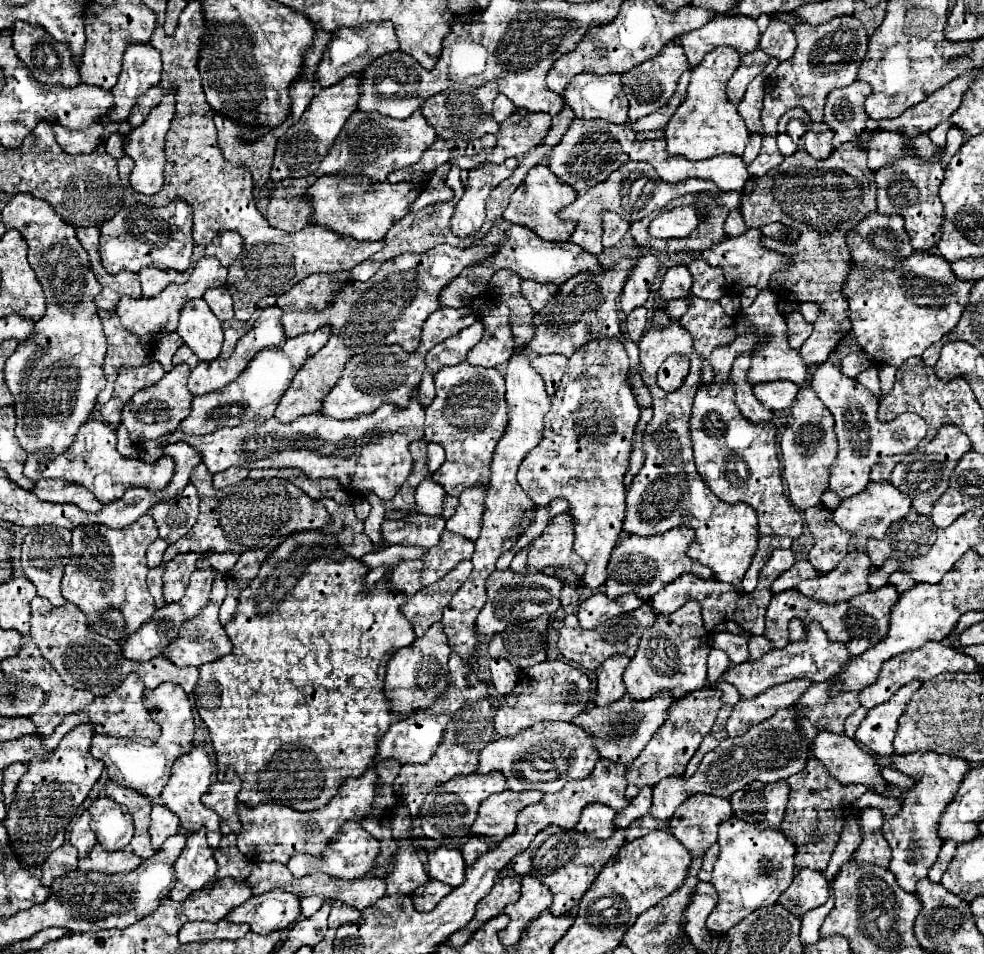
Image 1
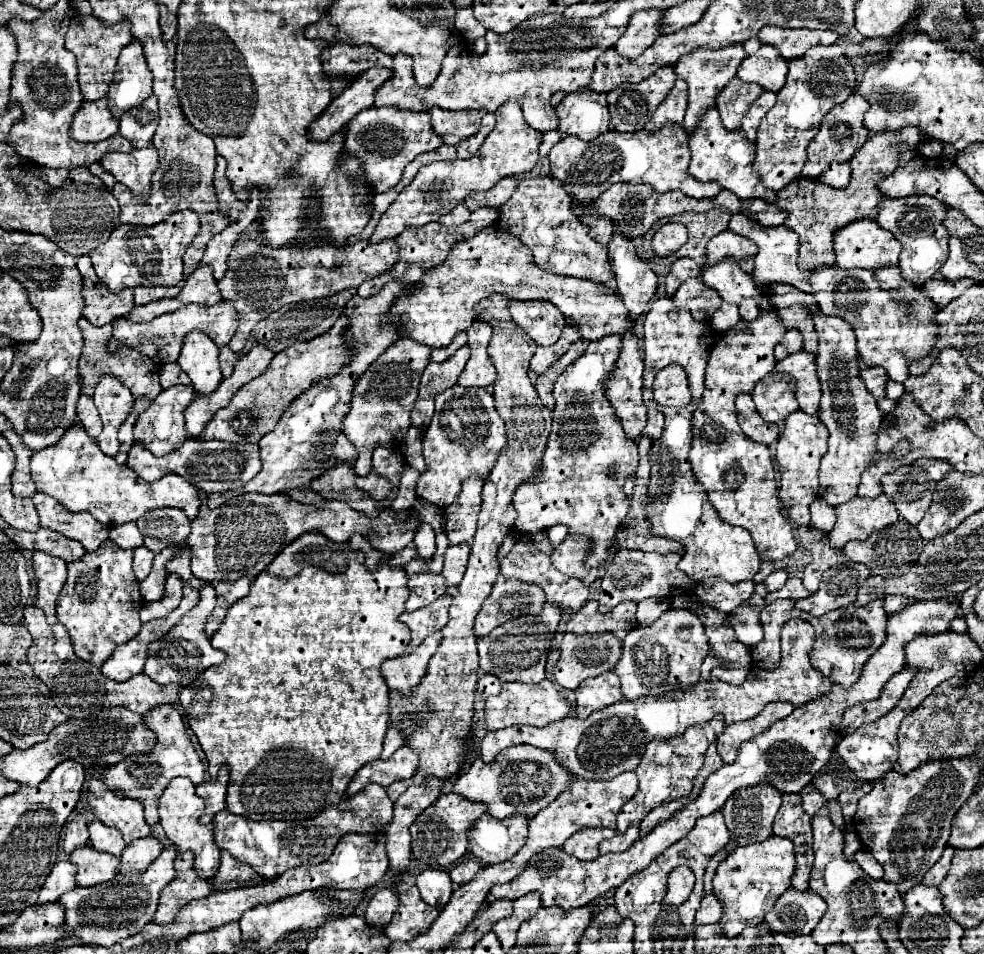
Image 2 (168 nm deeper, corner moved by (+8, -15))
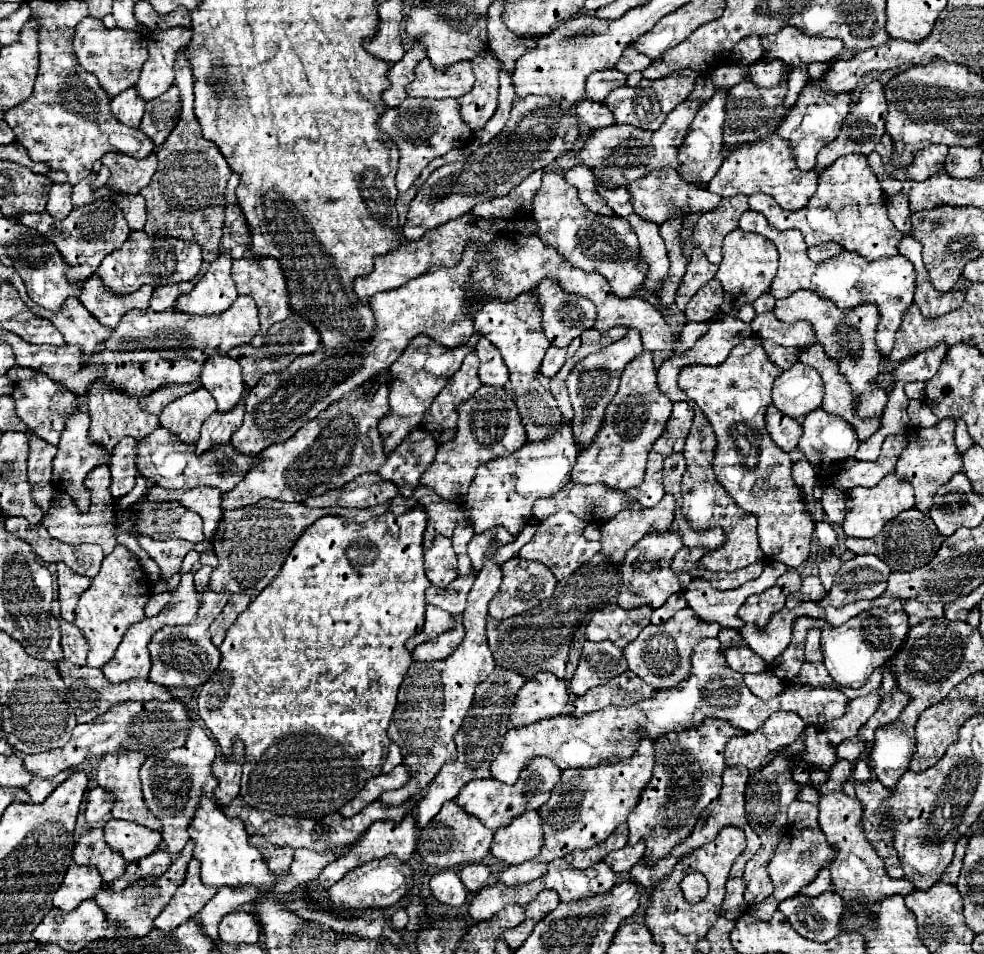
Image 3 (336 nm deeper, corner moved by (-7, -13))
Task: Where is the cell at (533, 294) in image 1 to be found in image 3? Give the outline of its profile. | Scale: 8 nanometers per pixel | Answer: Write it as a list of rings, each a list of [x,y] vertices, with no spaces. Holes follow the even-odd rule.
[[[542,281],[536,289],[542,329],[554,347],[568,347],[574,337],[592,327],[594,307],[588,299],[564,293],[556,281]]]

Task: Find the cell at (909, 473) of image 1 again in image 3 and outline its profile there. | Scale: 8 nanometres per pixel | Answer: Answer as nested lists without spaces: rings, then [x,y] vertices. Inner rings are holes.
[[[954,419],[938,421],[938,425],[928,429],[912,429],[908,433],[908,439],[910,439],[910,445],[896,463],[896,475],[914,487],[916,509],[922,513],[928,513],[932,507],[934,493],[942,485],[946,485],[956,473],[962,471],[962,461],[954,445]]]

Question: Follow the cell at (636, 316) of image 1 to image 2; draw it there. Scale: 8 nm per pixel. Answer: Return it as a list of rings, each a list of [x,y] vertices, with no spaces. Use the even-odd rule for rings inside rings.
[[[627,333],[623,337],[623,347],[621,347],[621,353],[617,359],[617,367],[605,383],[605,391],[607,391],[605,397],[613,405],[613,411],[615,411],[617,419],[621,421],[621,427],[623,427],[625,435],[629,435],[629,439],[637,439],[641,435],[641,429],[647,423],[647,407],[641,397],[641,387],[643,387],[643,359],[641,359],[641,351],[639,351],[639,341],[637,341],[635,333]]]

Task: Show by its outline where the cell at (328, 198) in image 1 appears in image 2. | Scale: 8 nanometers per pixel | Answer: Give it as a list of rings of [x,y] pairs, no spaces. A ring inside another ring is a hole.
[[[505,103],[495,113],[497,125],[479,147],[479,151],[469,159],[455,159],[455,161],[439,161],[419,169],[415,179],[397,195],[395,203],[387,209],[381,221],[375,227],[375,233],[369,241],[379,243],[383,239],[393,239],[407,227],[421,227],[429,221],[439,221],[441,215],[455,209],[469,193],[487,191],[497,185],[503,177],[521,175],[531,171],[539,159],[539,145],[543,139],[541,131],[533,131],[529,123],[525,123],[521,115],[521,107],[517,103]]]

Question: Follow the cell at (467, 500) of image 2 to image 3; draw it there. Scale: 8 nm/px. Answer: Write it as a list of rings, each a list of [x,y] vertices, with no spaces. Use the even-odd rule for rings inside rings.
[[[562,425],[556,435],[542,443],[526,443],[508,457],[498,457],[480,465],[464,503],[474,533],[484,533],[496,525],[504,525],[512,535],[520,533],[532,519],[534,501],[540,497],[552,497],[552,493],[558,493],[570,481],[576,457],[578,447],[572,439],[572,429],[570,425]]]

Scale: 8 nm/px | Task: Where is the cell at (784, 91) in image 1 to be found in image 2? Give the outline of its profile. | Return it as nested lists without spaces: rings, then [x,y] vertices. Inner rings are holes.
[[[839,45],[819,47],[819,55],[815,59],[803,57],[789,63],[787,83],[777,93],[775,107],[763,117],[755,141],[757,155],[753,167],[759,171],[765,187],[779,191],[791,181],[799,179],[807,159],[805,149],[817,135],[825,113],[829,113],[835,105],[843,103],[853,93],[853,87],[855,71]]]

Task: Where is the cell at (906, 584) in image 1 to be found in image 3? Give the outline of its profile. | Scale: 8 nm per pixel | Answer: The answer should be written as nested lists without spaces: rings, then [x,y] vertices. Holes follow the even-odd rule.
[[[908,599],[908,601],[904,601],[904,611],[912,619],[934,619],[934,617],[944,615],[944,605],[940,605],[940,603],[920,603],[916,599]]]

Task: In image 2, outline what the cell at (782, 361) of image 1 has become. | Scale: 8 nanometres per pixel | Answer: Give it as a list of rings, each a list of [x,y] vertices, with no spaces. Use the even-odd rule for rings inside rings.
[[[803,349],[785,357],[775,365],[777,373],[787,373],[789,377],[797,379],[797,401],[801,411],[809,415],[819,413],[821,401],[821,385],[815,371],[815,355],[805,353]]]

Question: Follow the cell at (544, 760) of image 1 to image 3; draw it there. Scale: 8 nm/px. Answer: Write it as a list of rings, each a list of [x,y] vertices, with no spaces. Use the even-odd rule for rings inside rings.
[[[534,757],[522,769],[520,779],[514,785],[504,785],[496,779],[476,779],[476,781],[470,781],[468,785],[464,785],[464,789],[460,789],[456,801],[458,801],[458,805],[462,805],[464,811],[468,811],[470,815],[476,815],[488,829],[494,831],[500,825],[508,825],[508,821],[512,821],[512,817],[518,817],[520,813],[524,813],[528,809],[540,809],[548,801],[552,789],[560,781],[560,777],[562,777],[562,771],[560,771],[560,767],[556,767],[554,761],[550,761],[548,757]]]

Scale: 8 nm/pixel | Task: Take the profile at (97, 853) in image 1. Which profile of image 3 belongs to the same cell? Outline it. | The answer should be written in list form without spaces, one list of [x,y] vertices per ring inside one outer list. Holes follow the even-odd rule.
[[[100,827],[82,833],[82,839],[74,849],[74,863],[96,867],[104,883],[112,883],[126,869],[126,859],[104,841],[104,831]]]

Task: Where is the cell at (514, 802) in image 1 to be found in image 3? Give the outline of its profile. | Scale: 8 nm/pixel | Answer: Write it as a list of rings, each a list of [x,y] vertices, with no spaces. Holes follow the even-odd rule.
[[[528,811],[516,817],[510,825],[496,829],[490,853],[506,865],[524,863],[536,857],[542,849],[542,817],[538,811]]]

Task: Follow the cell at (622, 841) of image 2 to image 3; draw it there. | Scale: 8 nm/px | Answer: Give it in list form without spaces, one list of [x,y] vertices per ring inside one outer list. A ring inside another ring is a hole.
[[[638,841],[636,845],[626,845],[614,853],[608,853],[604,857],[604,863],[616,869],[616,873],[626,873],[644,855],[644,849],[646,849],[644,841]]]

